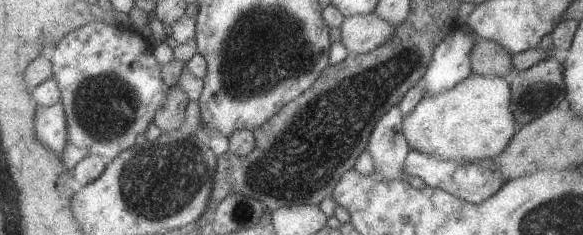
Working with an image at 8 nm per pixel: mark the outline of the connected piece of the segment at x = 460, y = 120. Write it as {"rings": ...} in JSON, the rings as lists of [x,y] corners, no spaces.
{"rings":[[[472,73],[452,90],[438,96],[425,96],[418,106],[404,117],[404,136],[412,150],[435,156],[438,160],[463,160],[474,163],[495,159],[509,147],[510,139],[518,129],[512,113],[512,93],[509,78],[484,76]]]}

